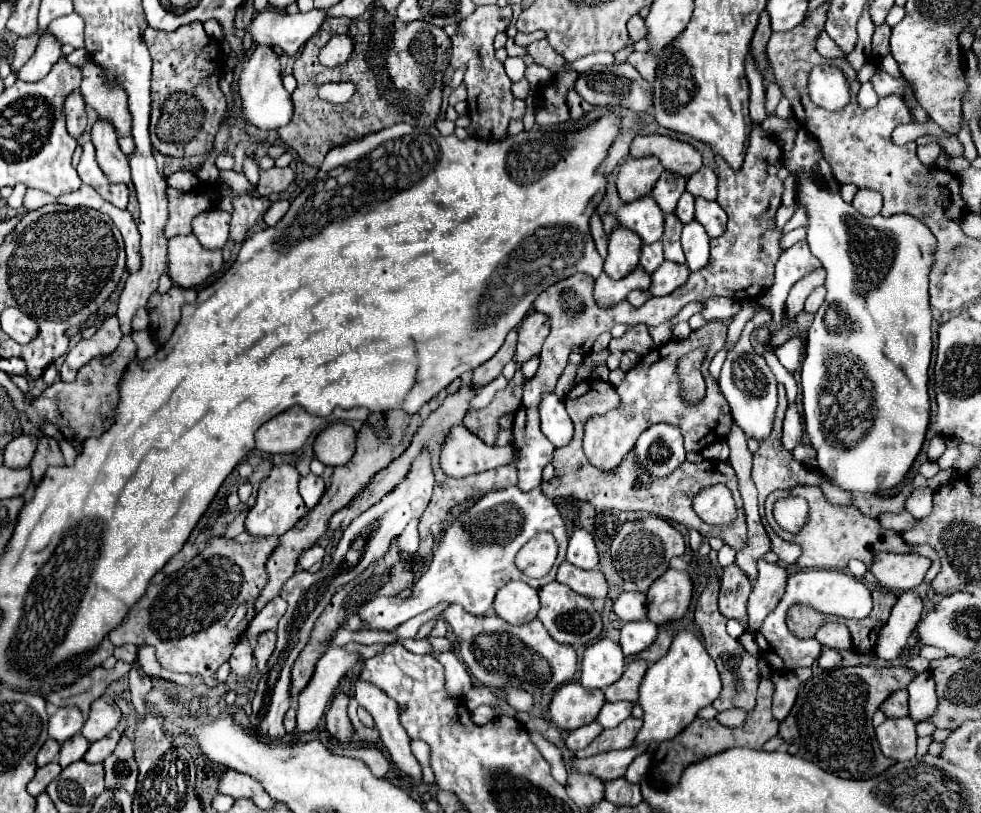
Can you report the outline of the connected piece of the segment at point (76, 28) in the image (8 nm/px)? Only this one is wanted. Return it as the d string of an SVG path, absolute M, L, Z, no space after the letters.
M77 13L57 17L51 21L47 31L53 33L61 43L69 43L75 49L83 47L83 19Z

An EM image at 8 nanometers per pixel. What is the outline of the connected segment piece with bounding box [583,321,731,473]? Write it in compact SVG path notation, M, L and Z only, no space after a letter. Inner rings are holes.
M711 321L707 327L703 327L699 331L691 331L691 335L687 339L683 339L683 341L671 339L669 343L659 345L653 351L649 351L649 355L641 357L641 361L625 375L623 383L617 387L617 393L621 395L621 403L615 409L611 409L607 415L589 419L585 425L583 449L585 449L585 455L595 455L597 469L601 469L605 473L615 471L621 465L621 461L625 459L625 455L633 449L641 431L645 431L649 425L655 425L655 423L669 423L669 425L679 427L679 431L685 439L687 453L689 451L699 453L707 445L715 443L719 439L717 431L715 431L719 421L721 421L721 425L725 425L729 429L729 425L731 425L729 405L725 403L723 395L719 393L709 372L709 363L711 363L713 355L725 345L725 335L727 335L727 327L719 321ZM699 347L707 349L707 355L701 363L701 371L705 371L707 395L699 405L689 407L679 399L679 381L675 375L675 363L681 355L695 351Z

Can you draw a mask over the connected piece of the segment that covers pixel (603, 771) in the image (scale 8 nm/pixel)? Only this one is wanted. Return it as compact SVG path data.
M645 743L633 745L629 749L621 749L621 751L607 751L589 759L575 759L573 765L581 773L593 773L599 779L617 779L617 777L623 777L631 761L643 753L647 753Z

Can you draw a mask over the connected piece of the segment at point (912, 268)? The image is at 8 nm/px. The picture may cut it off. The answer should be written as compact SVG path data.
M799 171L797 173L797 201L799 205L805 207L809 225L807 225L807 243L811 253L823 263L827 271L825 287L827 287L827 297L819 311L815 313L813 325L809 327L807 335L807 345L805 345L805 359L801 363L801 387L803 387L803 415L805 415L805 431L807 437L811 439L813 449L817 451L817 463L819 471L831 479L833 485L837 485L843 491L849 493L879 493L879 491L889 491L897 487L899 483L905 481L907 473L911 471L917 455L921 453L927 429L929 429L929 417L931 417L931 405L929 405L929 363L931 363L931 351L933 351L933 341L931 341L931 309L929 309L929 293L927 293L927 275L933 265L933 249L935 249L935 237L931 231L915 217L909 215L895 215L895 217L881 217L875 215L871 219L863 217L855 207L845 203L839 195L839 189L835 181L825 179L817 181L811 171Z

